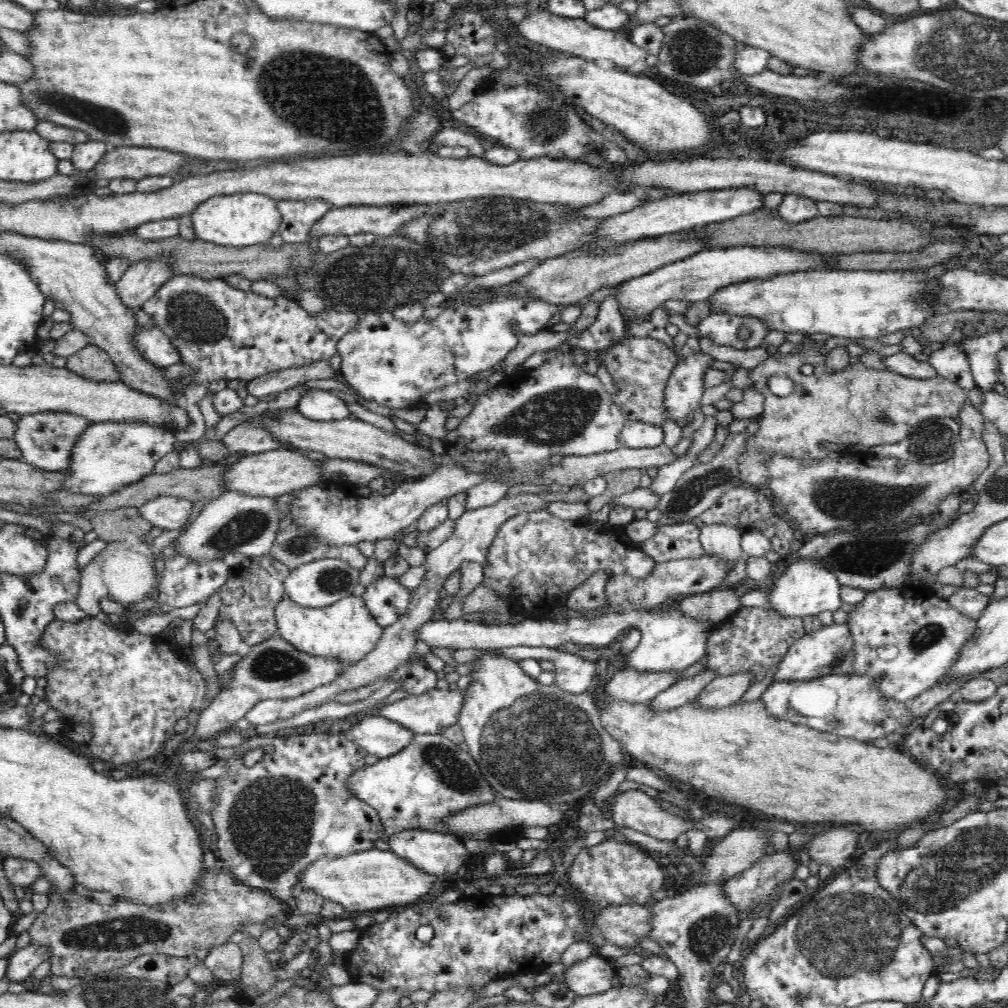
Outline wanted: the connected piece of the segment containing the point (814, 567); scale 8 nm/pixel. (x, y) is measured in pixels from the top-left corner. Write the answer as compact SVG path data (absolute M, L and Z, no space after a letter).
M798 560L792 563L778 579L774 580L774 588L768 593L770 610L780 616L816 616L824 610L835 612L839 608L846 608L840 598L840 583L834 573L819 560Z

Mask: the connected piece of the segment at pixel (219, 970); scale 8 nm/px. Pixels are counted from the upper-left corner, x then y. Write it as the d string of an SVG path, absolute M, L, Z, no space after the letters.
M226 941L210 947L204 965L213 972L218 983L235 983L243 968L243 950L238 943Z

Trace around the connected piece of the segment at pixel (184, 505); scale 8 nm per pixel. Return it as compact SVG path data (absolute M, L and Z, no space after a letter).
M158 496L140 506L140 513L152 526L162 530L178 530L192 516L193 502L175 496Z

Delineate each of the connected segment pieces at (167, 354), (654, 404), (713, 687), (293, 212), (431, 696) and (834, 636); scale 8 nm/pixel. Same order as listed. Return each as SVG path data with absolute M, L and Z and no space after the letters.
M155 325L139 326L134 336L134 347L144 360L155 366L167 367L181 362L180 353L172 342Z
M627 337L623 342L601 352L599 360L605 365L619 390L617 395L610 396L628 419L654 425L666 422L664 391L671 372L676 368L677 354L660 340Z
M744 674L718 677L716 680L710 681L708 688L706 688L698 698L694 699L694 703L692 704L698 705L698 707L702 709L722 709L738 704L745 692L754 684L752 678L754 678L752 675Z
M280 200L277 206L282 215L278 232L283 242L288 244L309 242L311 229L335 209L324 200Z
M434 689L427 694L409 695L408 698L400 699L394 704L382 706L382 710L378 710L378 715L404 726L414 734L442 734L446 728L458 724L460 710L464 708L464 699L466 699L466 690Z
M847 623L822 626L799 638L777 664L774 681L808 681L822 676L846 675L854 660L854 639Z

